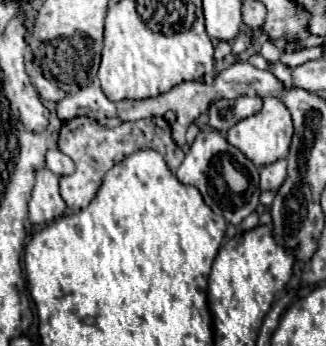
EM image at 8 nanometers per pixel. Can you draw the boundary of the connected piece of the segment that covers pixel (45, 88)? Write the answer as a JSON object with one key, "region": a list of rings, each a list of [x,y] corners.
{"region":[[[36,76],[36,78],[32,78],[32,84],[34,84],[34,88],[38,90],[40,98],[44,98],[44,100],[58,102],[58,100],[62,100],[62,98],[66,96],[66,94],[56,86],[56,82],[46,80],[44,76]]]}

